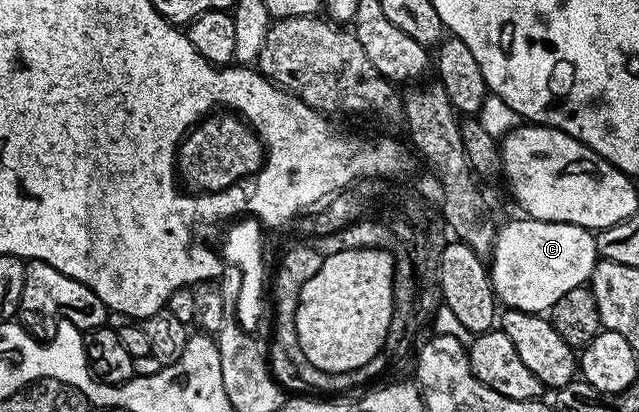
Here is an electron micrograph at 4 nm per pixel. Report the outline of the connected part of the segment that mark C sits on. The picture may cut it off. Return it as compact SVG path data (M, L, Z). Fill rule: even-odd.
M520 217L498 227L489 257L490 278L494 294L504 307L543 314L564 293L588 283L599 261L597 239L581 225Z

